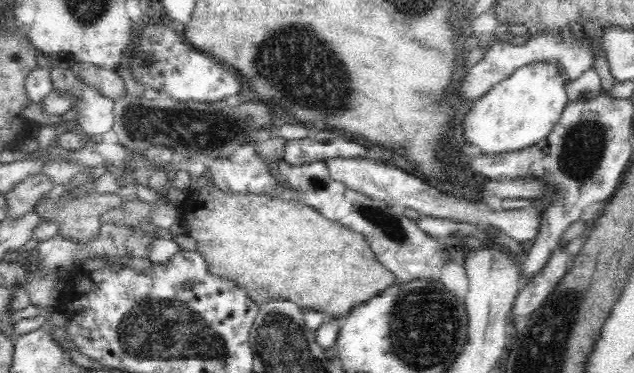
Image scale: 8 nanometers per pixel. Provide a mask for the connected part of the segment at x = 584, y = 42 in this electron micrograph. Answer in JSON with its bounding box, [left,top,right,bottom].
[459,32,594,101]

